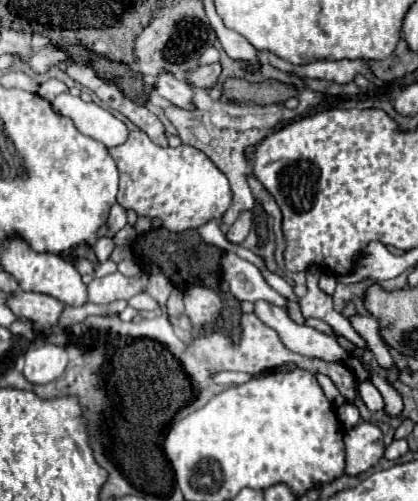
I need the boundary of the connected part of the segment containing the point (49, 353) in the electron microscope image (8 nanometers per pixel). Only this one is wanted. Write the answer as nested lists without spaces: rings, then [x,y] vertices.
[[[57,345],[33,347],[25,353],[23,375],[31,385],[47,385],[63,375],[67,367],[67,351]]]

